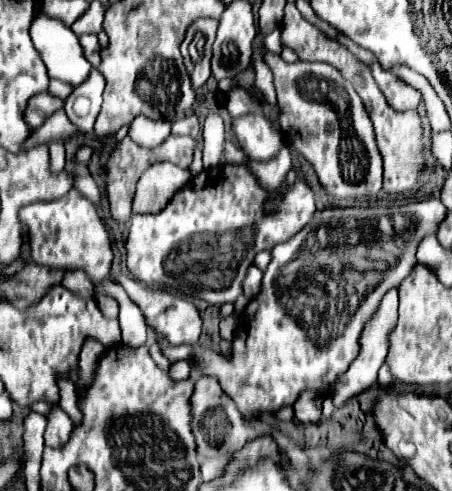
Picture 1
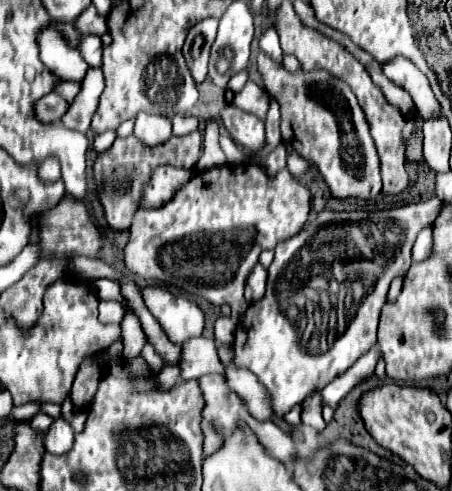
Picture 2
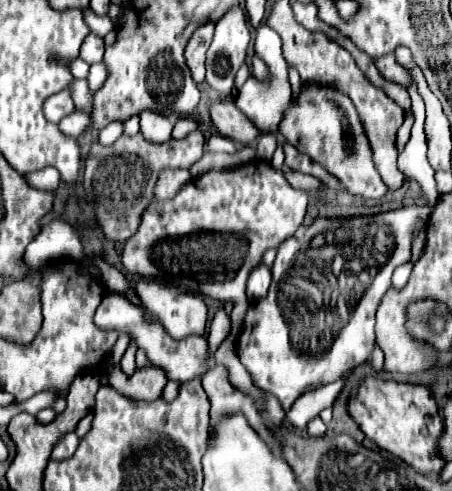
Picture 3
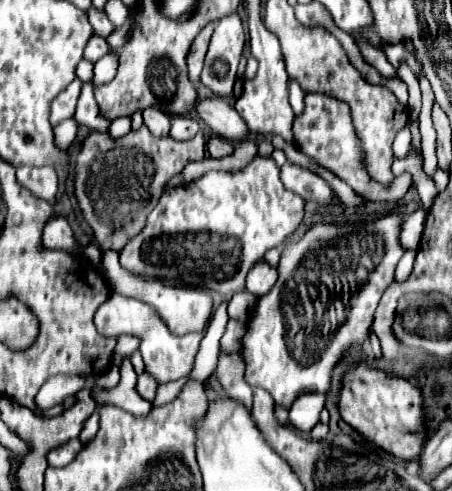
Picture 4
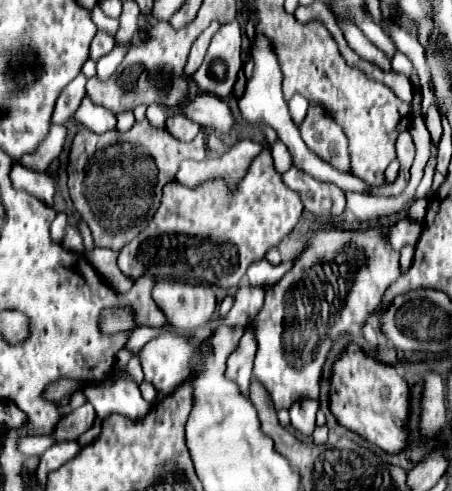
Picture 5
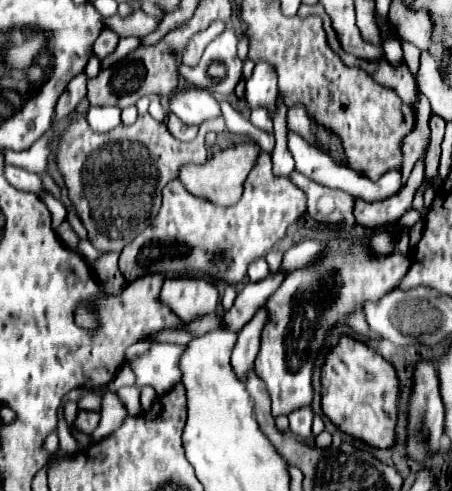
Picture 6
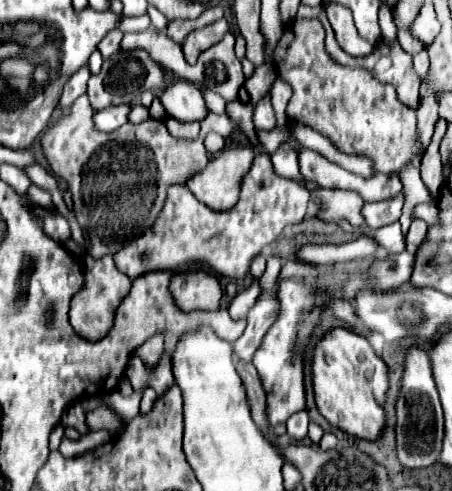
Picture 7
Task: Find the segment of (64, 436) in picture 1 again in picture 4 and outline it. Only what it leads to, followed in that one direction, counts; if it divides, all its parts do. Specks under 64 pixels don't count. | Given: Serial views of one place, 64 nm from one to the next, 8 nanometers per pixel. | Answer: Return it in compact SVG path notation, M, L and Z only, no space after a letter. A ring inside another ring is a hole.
M78 438L76 440L70 440L66 444L60 444L56 448L52 448L48 452L48 456L46 456L48 458L48 466L62 468L66 462L70 462L72 458L76 458L76 452L80 452L80 448L82 448L82 444L80 444Z

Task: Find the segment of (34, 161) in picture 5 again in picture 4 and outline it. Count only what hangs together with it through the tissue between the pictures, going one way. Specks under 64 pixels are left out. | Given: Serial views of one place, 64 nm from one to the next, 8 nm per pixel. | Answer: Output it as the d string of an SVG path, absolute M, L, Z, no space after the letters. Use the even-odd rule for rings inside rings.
M74 118L60 122L58 126L54 126L54 144L60 150L66 150L72 144L76 132L78 132L78 122Z

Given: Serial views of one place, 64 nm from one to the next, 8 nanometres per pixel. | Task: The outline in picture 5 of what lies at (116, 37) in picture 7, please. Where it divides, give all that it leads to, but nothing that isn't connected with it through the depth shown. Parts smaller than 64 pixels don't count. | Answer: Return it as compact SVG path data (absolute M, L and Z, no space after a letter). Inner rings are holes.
M98 30L98 34L94 36L92 44L90 44L90 58L92 60L98 60L102 58L104 54L108 54L112 48L116 46L116 40L112 34L104 32L104 30Z

